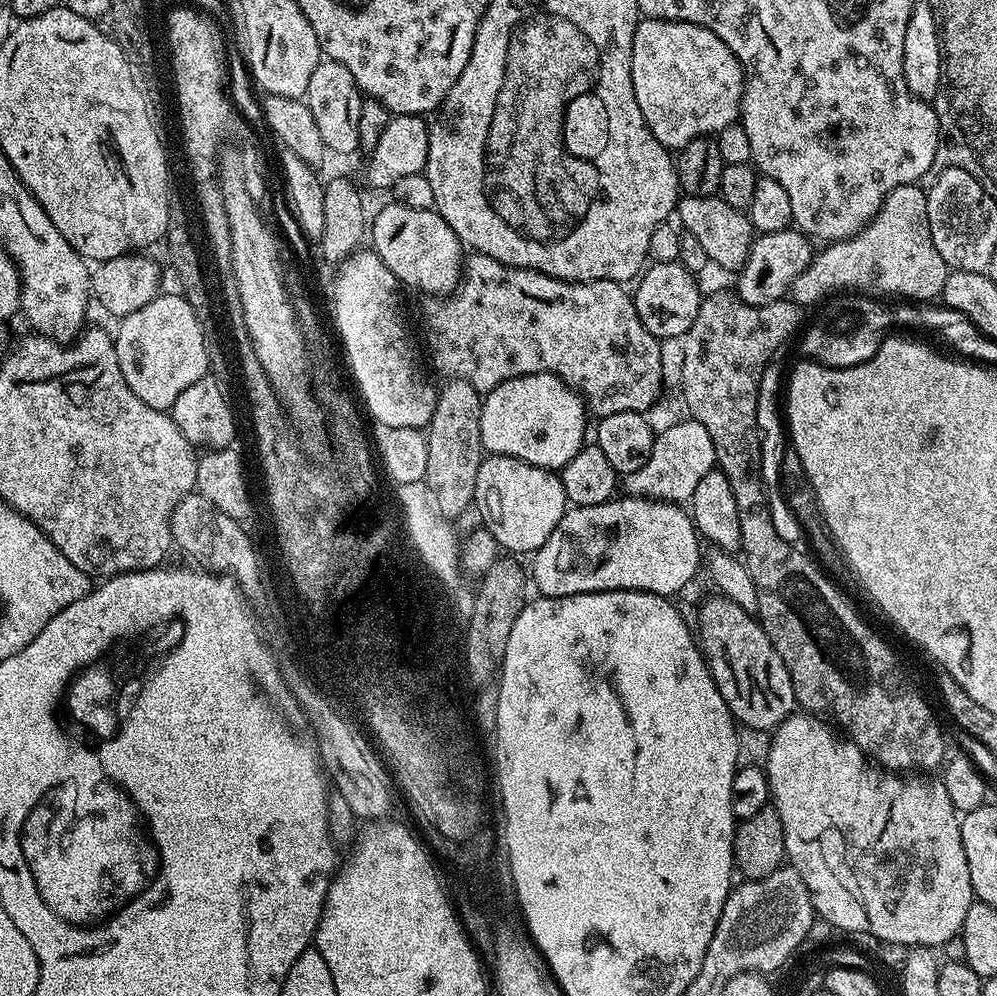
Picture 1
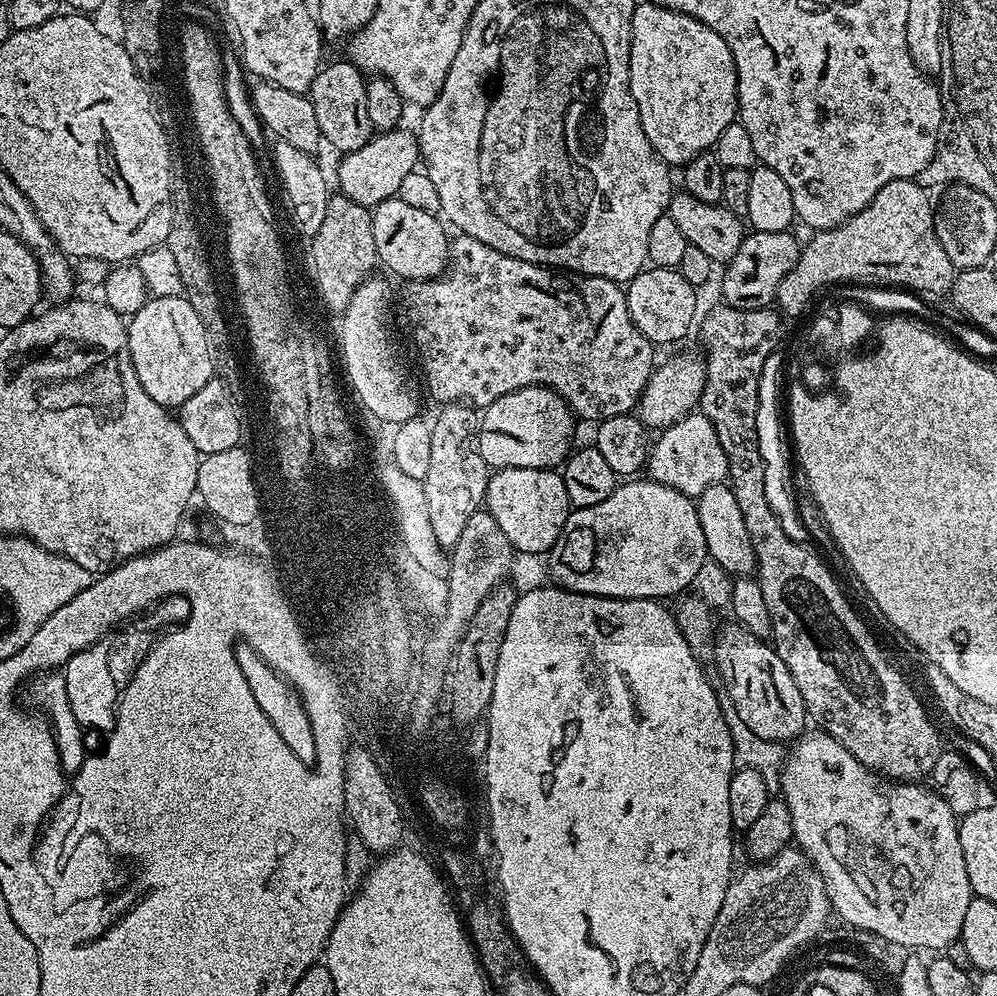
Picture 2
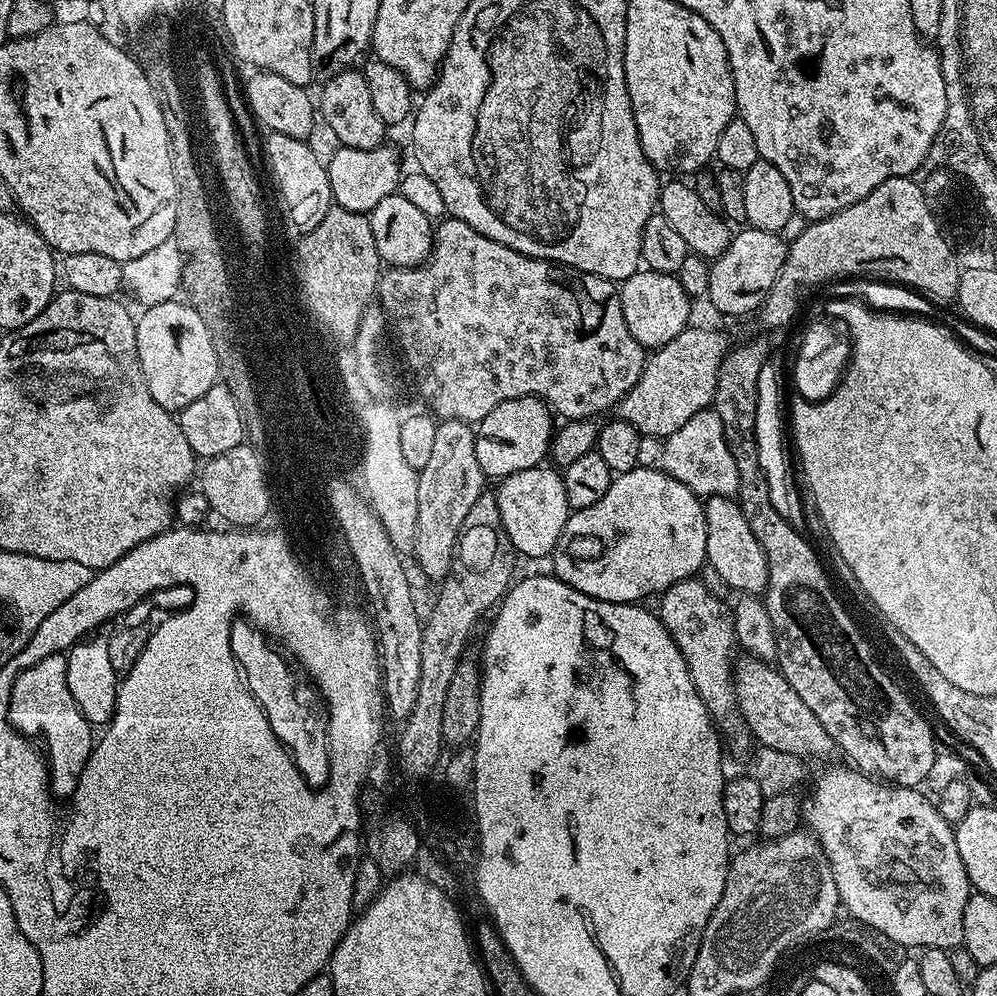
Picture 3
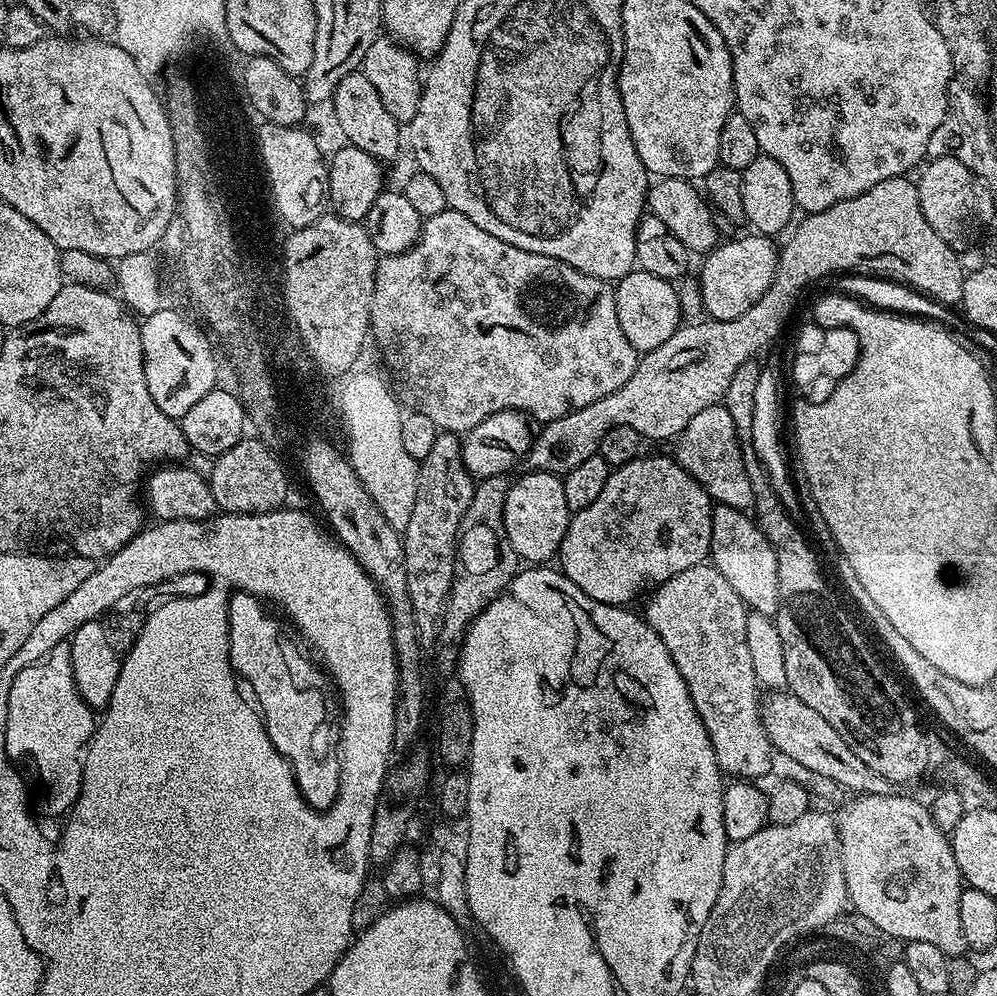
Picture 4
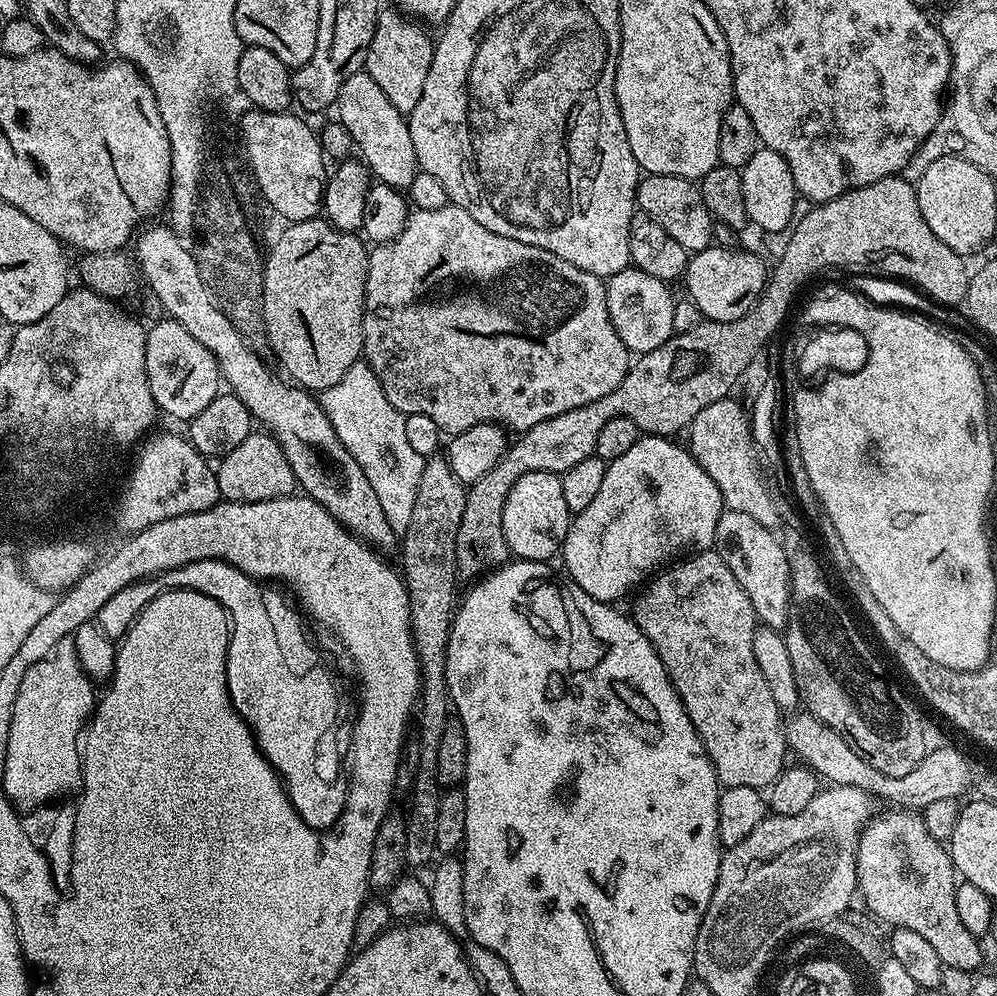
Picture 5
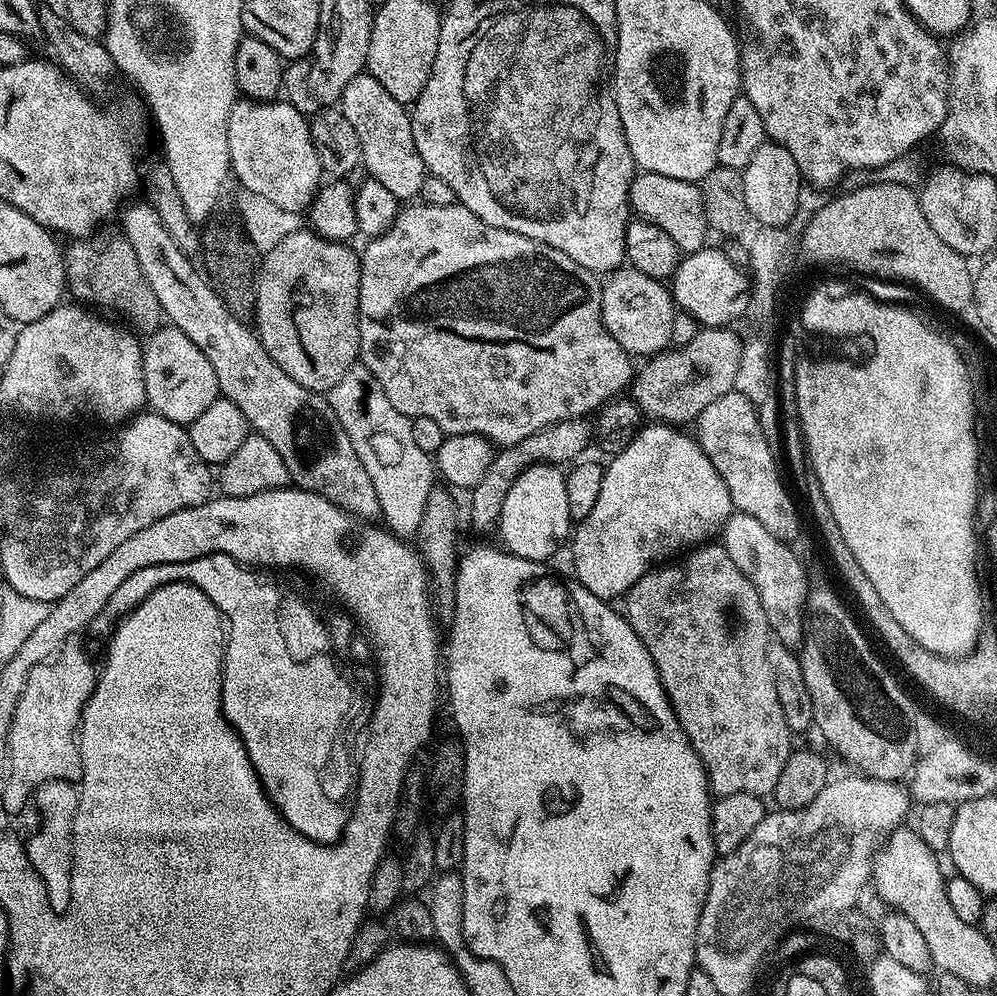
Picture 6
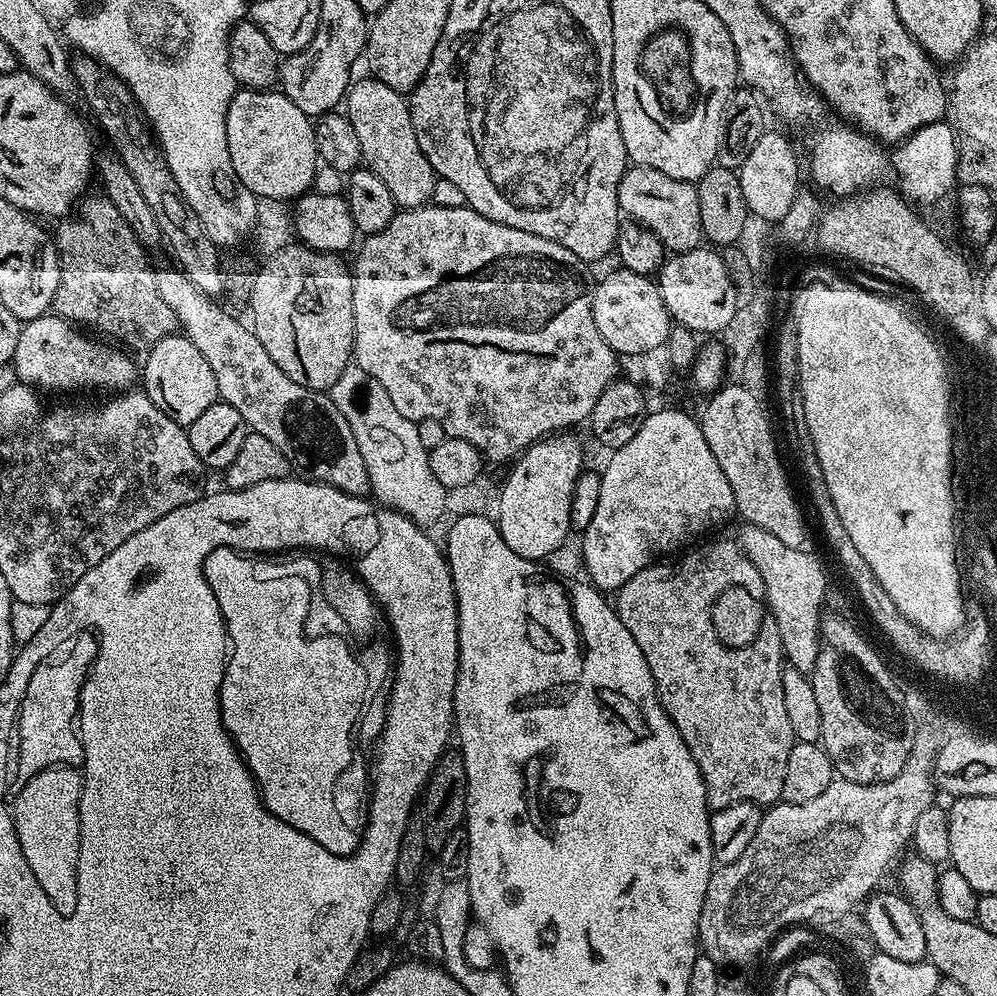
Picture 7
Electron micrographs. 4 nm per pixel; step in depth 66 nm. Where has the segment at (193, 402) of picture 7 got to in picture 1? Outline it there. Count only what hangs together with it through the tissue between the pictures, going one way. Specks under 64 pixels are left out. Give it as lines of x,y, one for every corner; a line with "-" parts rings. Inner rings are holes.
159,294
140,310
123,317
119,324
120,329
114,332
118,366
122,366
126,386
130,386
146,406
171,410
182,390
209,375
202,326
184,296

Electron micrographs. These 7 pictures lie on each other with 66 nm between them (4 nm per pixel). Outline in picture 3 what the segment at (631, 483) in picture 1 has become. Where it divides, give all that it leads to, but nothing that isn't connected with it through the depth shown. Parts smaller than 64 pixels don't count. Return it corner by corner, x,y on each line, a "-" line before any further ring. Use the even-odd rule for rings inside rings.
705,410
694,414
686,426
674,430
664,441
664,453
659,463
663,471
668,472
682,486
686,486
694,495
701,498
710,496
735,497
740,491
738,466
734,462
734,454
730,454
730,446
724,437
722,418
718,418
715,410

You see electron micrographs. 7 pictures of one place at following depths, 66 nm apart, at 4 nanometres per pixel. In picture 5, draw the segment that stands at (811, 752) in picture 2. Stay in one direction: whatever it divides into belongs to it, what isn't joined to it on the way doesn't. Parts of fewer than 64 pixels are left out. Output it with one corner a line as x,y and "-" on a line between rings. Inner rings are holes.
891,811
869,820
860,833
856,877
862,881
868,904
875,908
877,918
887,918
900,928
922,934
934,946
945,968
975,973
980,964
981,941
958,922
954,906
958,873
952,867
949,849
931,837
919,811

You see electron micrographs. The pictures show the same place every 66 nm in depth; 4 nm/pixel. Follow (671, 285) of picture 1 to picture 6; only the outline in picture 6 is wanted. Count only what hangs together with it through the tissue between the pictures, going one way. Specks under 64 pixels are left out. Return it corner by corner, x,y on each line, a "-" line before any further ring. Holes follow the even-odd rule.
621,266
603,281
602,322
606,330
633,358
651,358
671,345
671,326
678,311
667,283
650,278
630,266

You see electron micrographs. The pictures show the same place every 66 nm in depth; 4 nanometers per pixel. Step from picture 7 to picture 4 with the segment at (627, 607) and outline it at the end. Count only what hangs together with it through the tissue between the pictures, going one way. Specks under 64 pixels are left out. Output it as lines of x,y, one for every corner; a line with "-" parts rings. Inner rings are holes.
711,562
695,564
690,566
690,570
682,570
682,574
674,574
674,578
655,585
653,592
656,593
649,598
642,615
654,634
662,638
666,650
670,650
670,658
674,658
674,666
678,666
678,674
682,674
686,690
690,690
694,710
698,710
698,718
702,718
702,726
706,726
706,734
710,734
721,773
740,782
759,781
770,770
774,749
760,717
762,689
756,681
754,662
750,662
750,650
746,647
749,608
738,594
734,594
730,582
718,574

